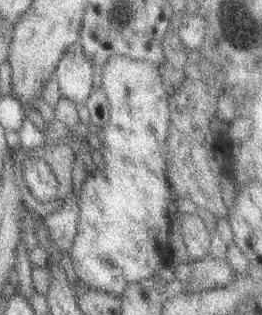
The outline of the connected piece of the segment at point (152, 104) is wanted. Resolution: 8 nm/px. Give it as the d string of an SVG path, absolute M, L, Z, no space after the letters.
M109 56L108 60L102 65L100 71L100 89L104 94L104 105L109 114L109 121L101 128L93 130L103 145L103 149L99 152L103 158L101 169L96 168L93 174L86 178L85 182L81 184L78 197L78 216L76 219L76 234L70 246L69 257L71 259L71 269L73 269L77 279L81 281L87 288L95 291L112 294L119 297L123 291L132 284L142 281L146 278L151 278L154 271L156 271L162 263L161 252L157 248L157 239L155 238L154 229L161 225L161 229L169 227L170 221L166 213L166 204L169 200L169 182L167 181L165 170L166 161L163 157L163 147L165 137L167 137L167 128L170 122L170 115L168 111L168 95L165 93L165 78L167 73L160 68L158 64L147 63L146 61L131 61L130 57L125 56Z

